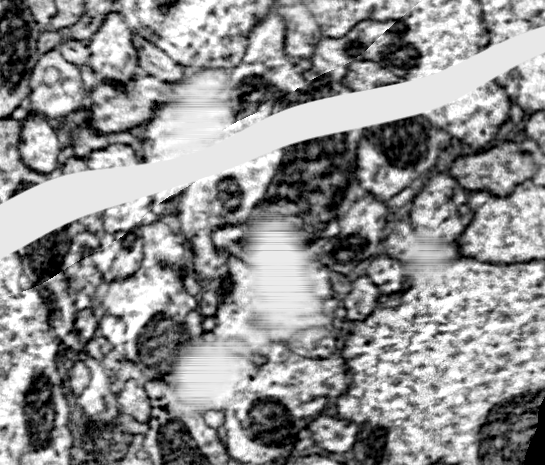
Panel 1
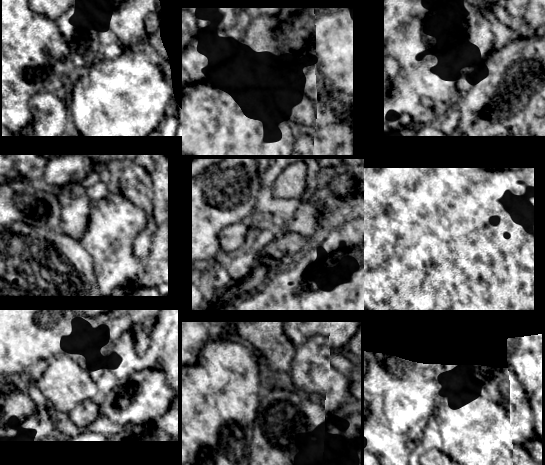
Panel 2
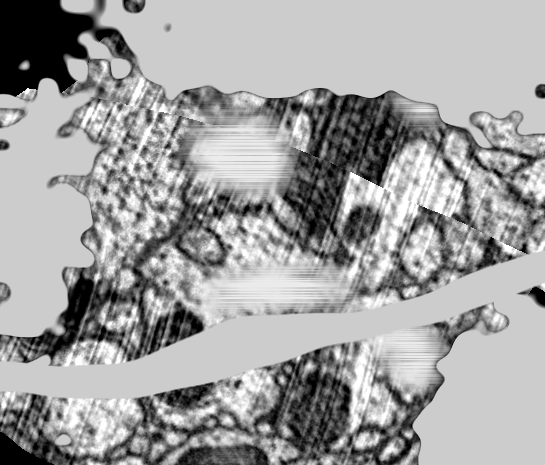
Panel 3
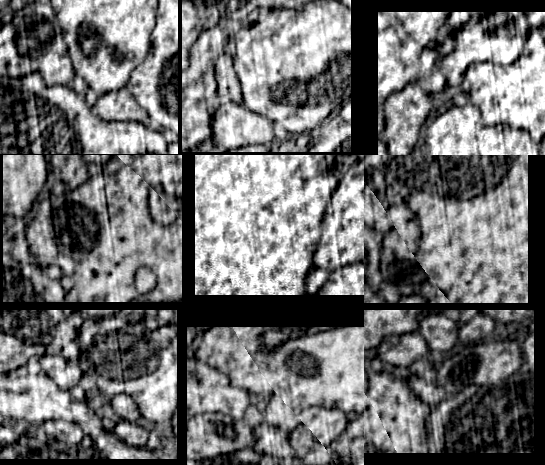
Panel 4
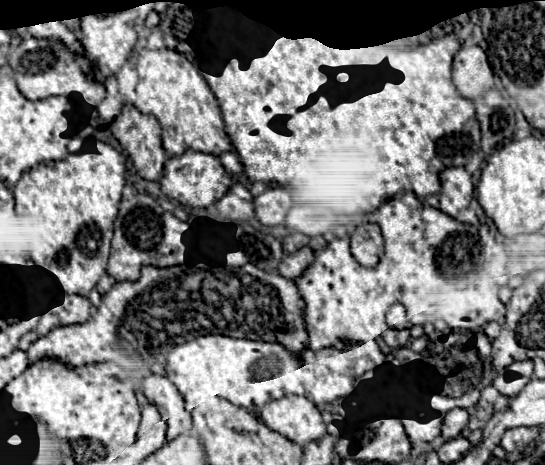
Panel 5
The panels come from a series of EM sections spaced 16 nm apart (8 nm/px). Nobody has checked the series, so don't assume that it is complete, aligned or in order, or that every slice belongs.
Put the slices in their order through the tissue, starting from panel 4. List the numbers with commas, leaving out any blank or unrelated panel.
4, 5, 3, 1, 2

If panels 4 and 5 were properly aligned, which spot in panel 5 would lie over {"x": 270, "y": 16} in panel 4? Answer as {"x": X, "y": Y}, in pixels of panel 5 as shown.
{"x": 98, "y": 372}

